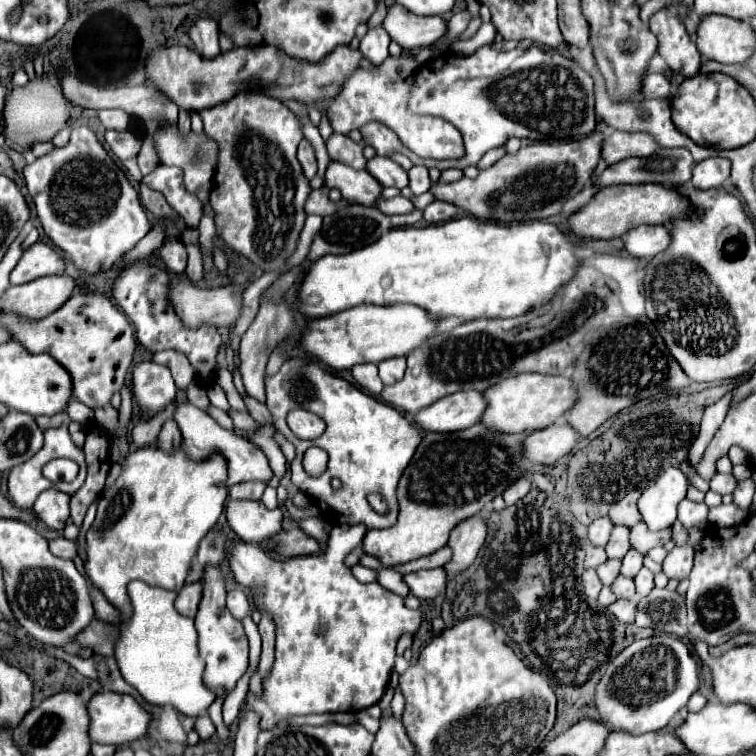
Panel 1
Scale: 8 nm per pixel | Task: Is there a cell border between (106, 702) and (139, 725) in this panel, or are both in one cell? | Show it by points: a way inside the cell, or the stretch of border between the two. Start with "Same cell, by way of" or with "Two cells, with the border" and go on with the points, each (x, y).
Same cell, by way of (139, 721)

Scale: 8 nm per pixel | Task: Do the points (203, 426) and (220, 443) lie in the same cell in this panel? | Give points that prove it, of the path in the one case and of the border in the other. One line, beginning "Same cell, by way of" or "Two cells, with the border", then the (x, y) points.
Same cell, by way of (209, 436)

